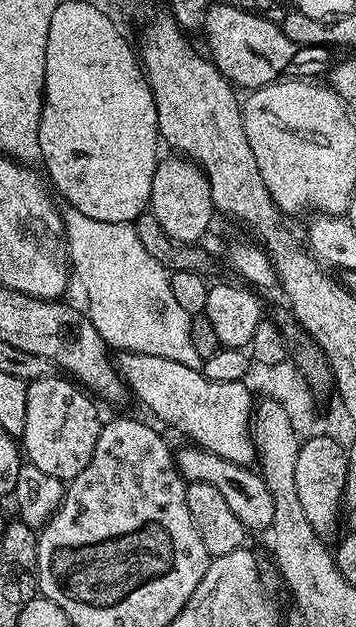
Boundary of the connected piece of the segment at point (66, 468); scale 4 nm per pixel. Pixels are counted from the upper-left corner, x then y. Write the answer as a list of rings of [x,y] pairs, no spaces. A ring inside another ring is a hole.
[[[46,376],[29,383],[27,424],[19,442],[28,465],[68,484],[91,464],[91,452],[95,452],[95,440],[99,440],[103,418],[97,415],[98,403],[76,381],[65,376],[53,377]]]

